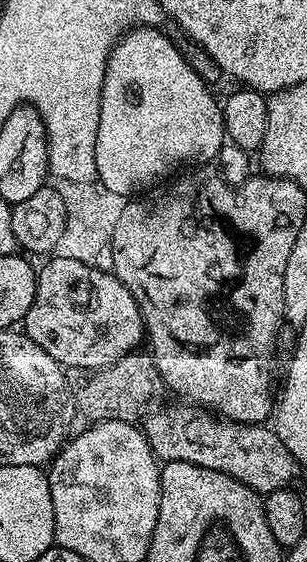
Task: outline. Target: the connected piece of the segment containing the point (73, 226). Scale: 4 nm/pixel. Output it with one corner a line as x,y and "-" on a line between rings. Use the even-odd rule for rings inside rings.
56,180
57,191
63,197
65,224
63,237
59,237
55,251
57,255
69,257
77,255
75,261
85,259
83,265
91,265
100,271
109,271
113,265
113,234
117,211
123,213
127,202
126,196
111,193
99,182
84,183
83,181

